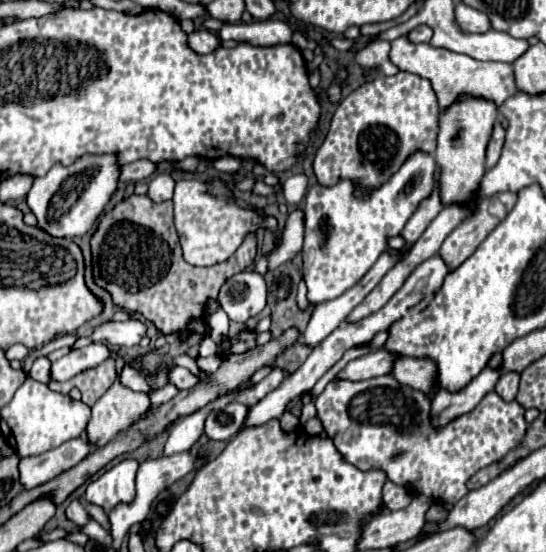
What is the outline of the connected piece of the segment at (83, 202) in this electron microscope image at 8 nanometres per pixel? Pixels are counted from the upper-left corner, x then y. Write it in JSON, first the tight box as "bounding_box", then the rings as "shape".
{"bounding_box":[26,156,120,240],"shape":[[[88,156],[72,166],[52,166],[44,178],[34,178],[26,202],[38,220],[38,228],[54,238],[66,240],[86,234],[116,192],[118,172],[120,166],[116,166],[116,158]]]}

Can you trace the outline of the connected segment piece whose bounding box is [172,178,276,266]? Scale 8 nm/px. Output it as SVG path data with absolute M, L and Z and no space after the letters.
M178 180L174 188L174 224L180 236L180 246L184 260L192 266L214 266L232 256L242 244L248 232L256 232L258 226L276 230L274 218L260 218L252 210L236 206L230 190L218 180L208 180L206 184L198 180Z

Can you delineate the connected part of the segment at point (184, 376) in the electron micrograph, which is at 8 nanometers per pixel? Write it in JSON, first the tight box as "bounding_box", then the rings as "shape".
{"bounding_box":[168,366,206,390],"shape":[[[174,366],[174,368],[170,368],[170,372],[168,372],[168,382],[174,384],[178,390],[192,388],[192,386],[196,386],[200,380],[204,380],[204,378],[206,378],[206,372],[202,372],[202,376],[196,378],[196,376],[190,374],[190,370],[186,370],[186,368],[182,368],[182,366]]]}

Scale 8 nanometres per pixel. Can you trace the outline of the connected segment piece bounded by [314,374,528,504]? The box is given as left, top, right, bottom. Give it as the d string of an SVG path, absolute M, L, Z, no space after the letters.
M390 374L360 382L332 380L314 400L314 404L318 410L318 418L324 424L326 436L334 442L336 450L348 464L356 466L358 470L382 468L394 484L406 486L412 490L412 494L424 494L434 502L444 504L456 504L468 492L466 482L470 480L470 476L502 460L512 448L522 442L528 428L524 420L524 408L516 400L504 402L496 392L488 392L472 412L460 416L442 430L432 430L428 418L430 396L420 390L400 386L400 382L396 382Z

